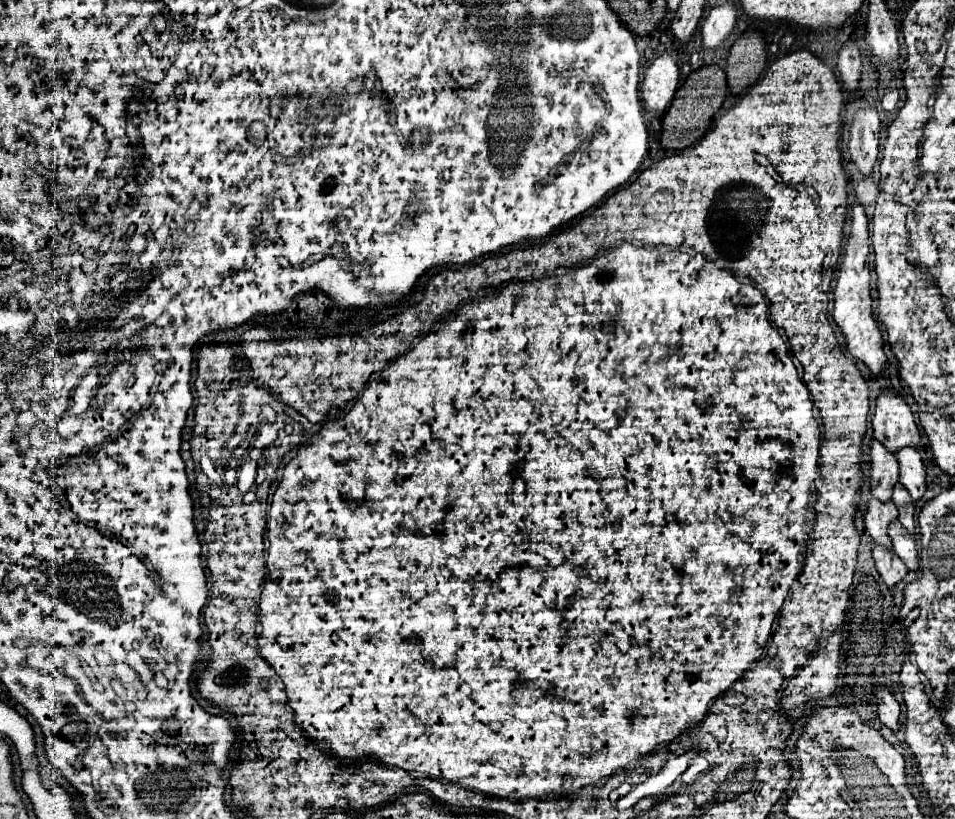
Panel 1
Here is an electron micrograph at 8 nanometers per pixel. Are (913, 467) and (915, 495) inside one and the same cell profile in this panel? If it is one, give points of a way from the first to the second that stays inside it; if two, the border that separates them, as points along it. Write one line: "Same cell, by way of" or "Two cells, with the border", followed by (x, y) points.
Same cell, by way of (914, 491)

